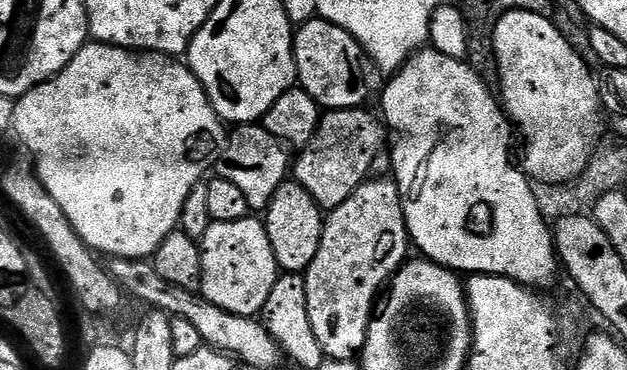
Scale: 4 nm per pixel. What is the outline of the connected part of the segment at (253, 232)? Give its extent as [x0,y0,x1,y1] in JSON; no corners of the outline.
[199,218,279,317]

